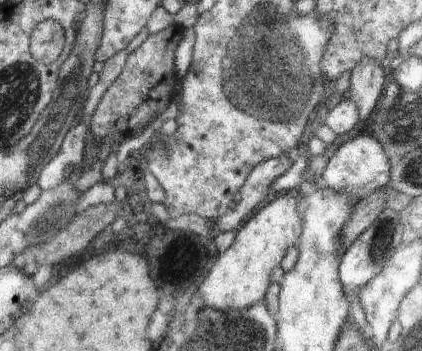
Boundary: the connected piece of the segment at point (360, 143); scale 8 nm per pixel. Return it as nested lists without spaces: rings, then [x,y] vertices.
[[[356,136],[346,144],[342,144],[334,152],[320,177],[324,178],[329,189],[350,193],[357,200],[360,200],[366,193],[378,190],[385,191],[389,183],[392,163],[393,161],[387,157],[382,145],[374,136]]]

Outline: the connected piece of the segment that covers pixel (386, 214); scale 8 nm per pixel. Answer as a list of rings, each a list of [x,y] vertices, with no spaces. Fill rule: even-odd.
[[[385,208],[378,215],[378,218],[351,242],[341,256],[339,266],[340,282],[348,299],[354,293],[357,294],[362,286],[382,270],[385,260],[388,260],[394,254],[396,247],[401,243],[402,237],[403,224],[401,223],[400,213]]]

